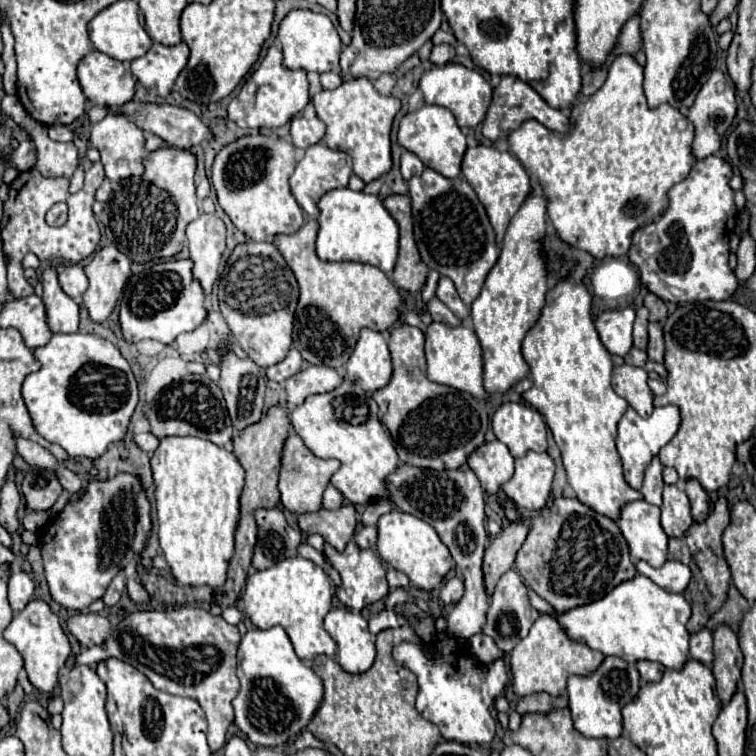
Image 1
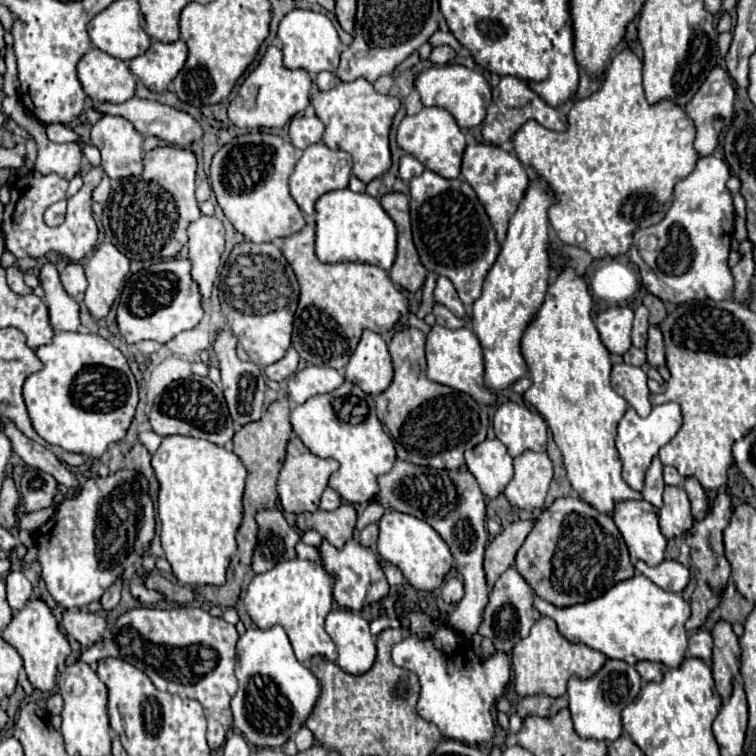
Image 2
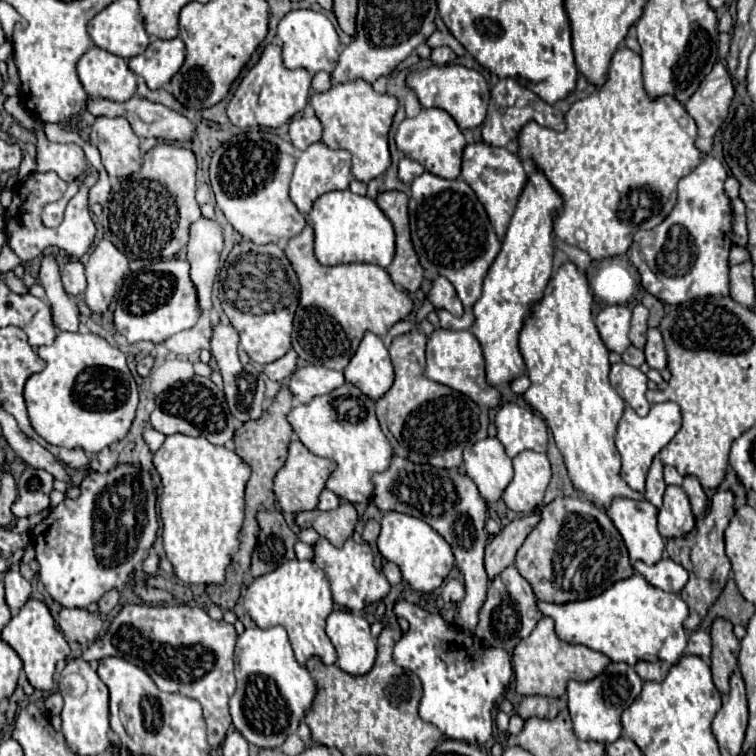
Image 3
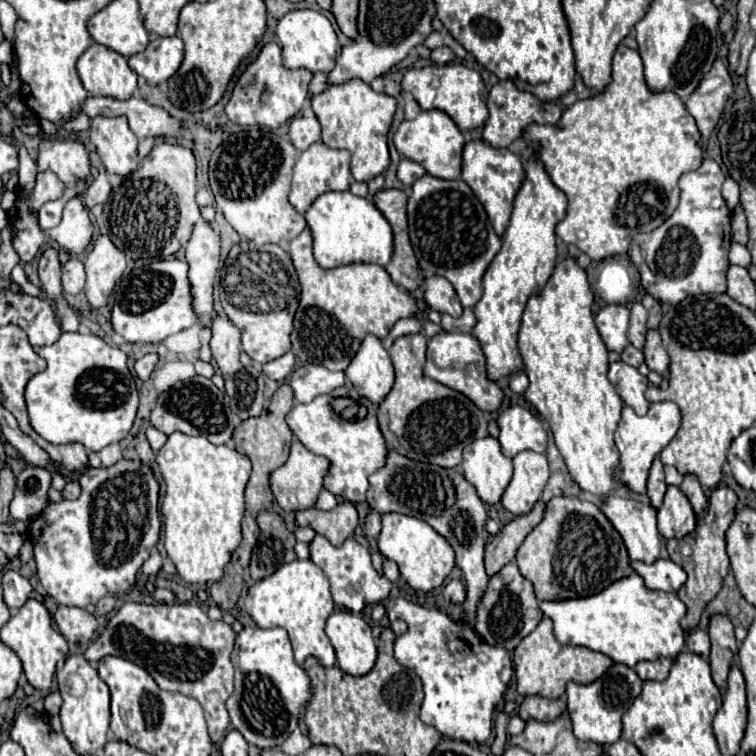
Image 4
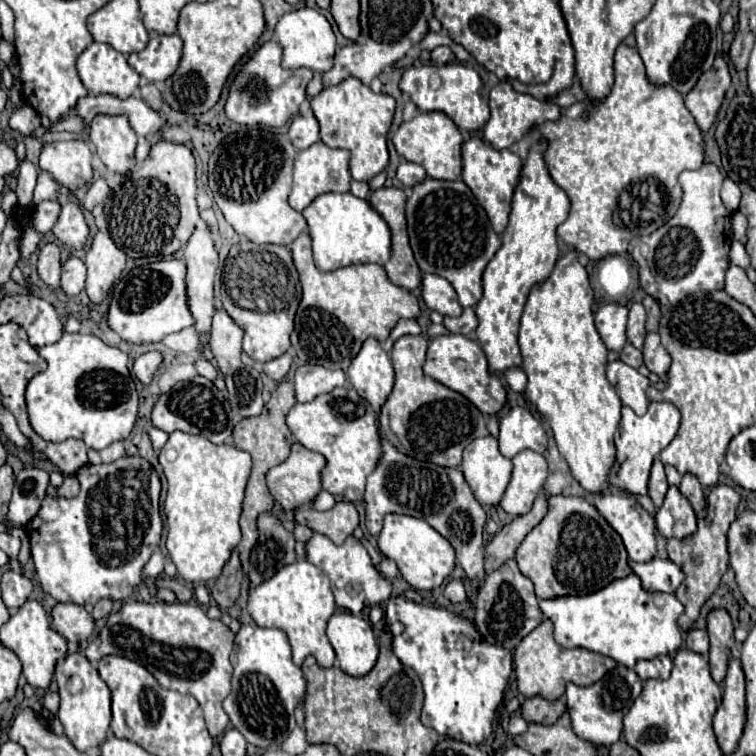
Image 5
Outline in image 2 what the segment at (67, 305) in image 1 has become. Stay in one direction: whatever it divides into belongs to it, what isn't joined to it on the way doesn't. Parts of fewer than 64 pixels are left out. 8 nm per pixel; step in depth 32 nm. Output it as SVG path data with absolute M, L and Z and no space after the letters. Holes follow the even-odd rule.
M50 262L40 272L40 284L44 288L44 300L48 304L50 326L54 332L76 332L80 326L78 320L78 304L64 292L58 270Z

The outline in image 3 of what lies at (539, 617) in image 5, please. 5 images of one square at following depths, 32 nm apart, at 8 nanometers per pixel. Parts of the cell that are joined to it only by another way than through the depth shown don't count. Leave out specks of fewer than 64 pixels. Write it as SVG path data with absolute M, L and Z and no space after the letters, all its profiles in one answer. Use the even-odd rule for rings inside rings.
M508 566L496 580L492 580L488 588L488 598L484 602L484 608L480 610L480 624L476 628L476 636L486 638L494 648L512 652L514 646L532 632L540 618L542 614L536 608L536 596L532 592L532 586L520 576L516 566Z

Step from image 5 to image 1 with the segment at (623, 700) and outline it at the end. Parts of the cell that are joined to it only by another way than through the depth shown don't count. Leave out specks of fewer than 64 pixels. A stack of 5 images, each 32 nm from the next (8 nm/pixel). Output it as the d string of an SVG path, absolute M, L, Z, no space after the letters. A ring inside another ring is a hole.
M606 656L604 662L596 668L596 672L588 676L570 676L568 696L570 696L570 710L576 730L590 738L604 736L608 740L614 740L616 736L622 734L620 710L624 708L624 704L632 702L638 690L640 690L640 674L636 672L636 666L618 656Z

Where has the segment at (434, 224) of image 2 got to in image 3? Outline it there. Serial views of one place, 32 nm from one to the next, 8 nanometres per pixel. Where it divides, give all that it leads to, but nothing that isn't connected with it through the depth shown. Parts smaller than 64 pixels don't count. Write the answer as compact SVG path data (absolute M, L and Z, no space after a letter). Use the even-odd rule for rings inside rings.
M432 172L420 174L412 180L410 208L410 230L416 254L424 270L440 274L452 282L464 308L472 308L482 294L482 280L500 252L496 232L478 202L474 190L462 180L446 180Z

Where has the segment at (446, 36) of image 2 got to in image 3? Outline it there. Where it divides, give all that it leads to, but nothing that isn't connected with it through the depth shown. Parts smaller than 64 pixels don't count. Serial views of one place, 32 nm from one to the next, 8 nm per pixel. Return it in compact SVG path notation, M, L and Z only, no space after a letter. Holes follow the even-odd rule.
M436 30L430 38L428 38L428 44L430 44L430 48L438 48L438 46L450 46L456 54L462 54L464 52L464 48L462 48L462 44L450 34L450 32L440 32L440 30Z

